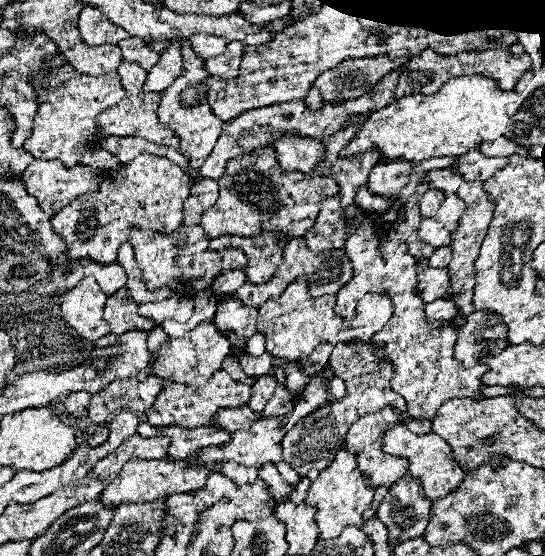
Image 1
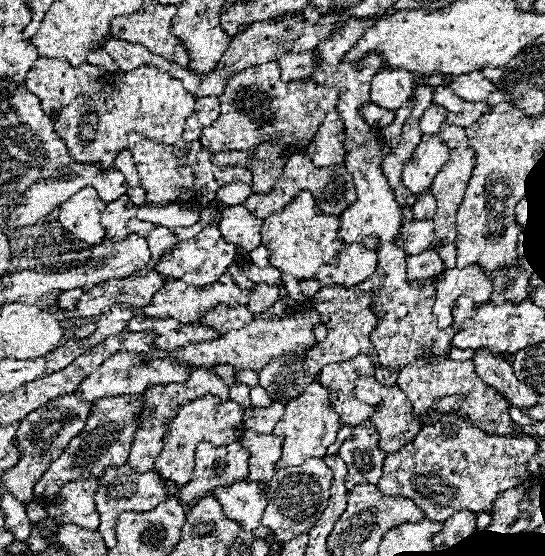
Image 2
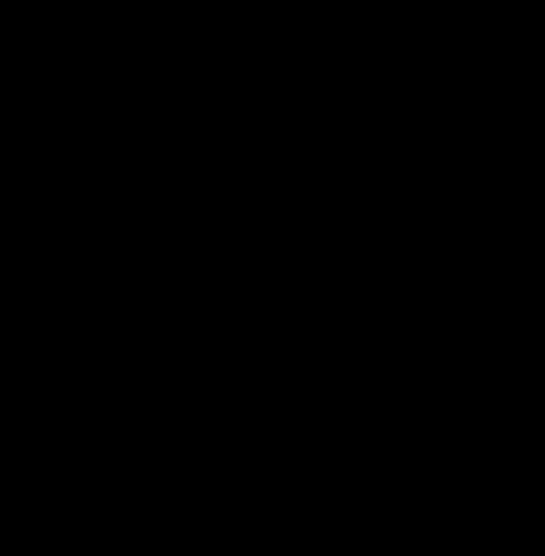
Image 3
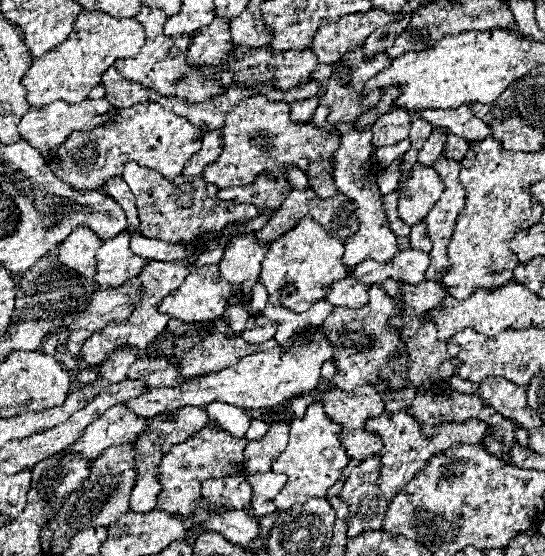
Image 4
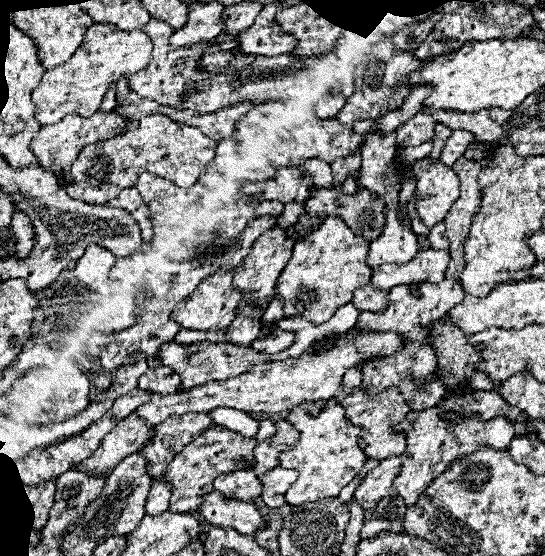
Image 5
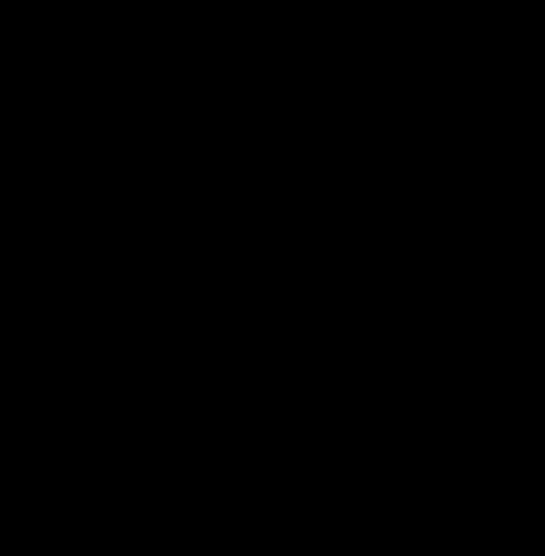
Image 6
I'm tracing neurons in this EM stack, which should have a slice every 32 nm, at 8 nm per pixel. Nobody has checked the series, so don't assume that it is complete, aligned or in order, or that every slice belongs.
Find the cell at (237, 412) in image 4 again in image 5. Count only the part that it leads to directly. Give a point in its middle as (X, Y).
(235, 420)

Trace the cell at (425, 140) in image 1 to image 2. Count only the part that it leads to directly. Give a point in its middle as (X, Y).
(480, 31)

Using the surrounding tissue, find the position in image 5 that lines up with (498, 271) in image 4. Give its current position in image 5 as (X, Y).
(518, 269)

